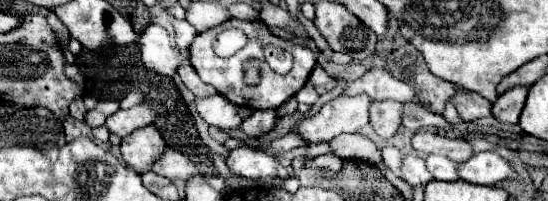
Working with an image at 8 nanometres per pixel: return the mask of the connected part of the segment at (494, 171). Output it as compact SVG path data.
M473 153L467 161L459 163L459 179L467 183L493 185L509 177L517 177L517 173L497 153Z

